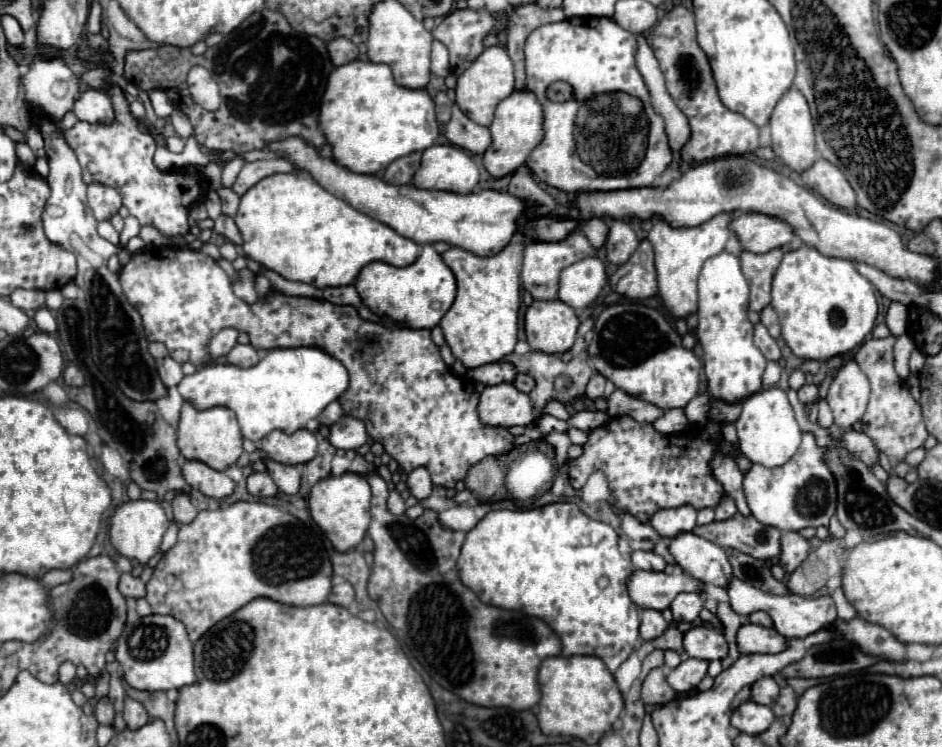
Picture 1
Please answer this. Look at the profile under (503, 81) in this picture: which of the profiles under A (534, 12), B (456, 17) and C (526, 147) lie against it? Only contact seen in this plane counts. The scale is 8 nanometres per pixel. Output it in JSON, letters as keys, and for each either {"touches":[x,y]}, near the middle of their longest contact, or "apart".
{"A":{"touches":[513,66]},"B":{"touches":[472,62]},"C":{"touches":[497,104]}}

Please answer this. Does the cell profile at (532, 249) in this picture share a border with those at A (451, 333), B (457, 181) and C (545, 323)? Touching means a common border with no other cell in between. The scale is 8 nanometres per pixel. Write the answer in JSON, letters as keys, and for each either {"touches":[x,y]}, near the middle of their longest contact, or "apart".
{"A":{"touches":[521,265]},"B":"apart","C":{"touches":[546,300]}}

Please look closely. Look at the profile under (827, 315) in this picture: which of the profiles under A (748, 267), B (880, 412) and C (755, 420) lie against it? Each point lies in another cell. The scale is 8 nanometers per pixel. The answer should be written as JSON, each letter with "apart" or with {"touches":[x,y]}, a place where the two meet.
{"A":{"touches":[774,274]},"B":{"touches":[859,346]},"C":"apart"}

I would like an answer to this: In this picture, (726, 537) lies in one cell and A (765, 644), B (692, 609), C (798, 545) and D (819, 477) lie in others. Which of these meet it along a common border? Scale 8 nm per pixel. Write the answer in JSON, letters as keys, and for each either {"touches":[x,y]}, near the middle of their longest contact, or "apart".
{"A":"apart","B":"apart","C":{"touches":[780,545]},"D":{"touches":[764,523]}}

